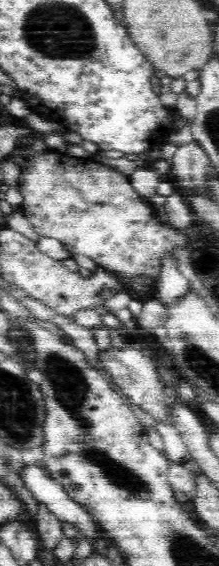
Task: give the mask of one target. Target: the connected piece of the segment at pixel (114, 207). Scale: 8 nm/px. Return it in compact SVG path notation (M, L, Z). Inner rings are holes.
M47 150L45 152L37 152L36 154L33 154L32 156L29 156L26 161L25 161L25 168L24 170L21 170L20 176L18 178L18 189L21 195L23 196L23 209L22 213L27 217L31 225L33 225L33 229L35 229L35 232L40 236L40 237L49 237L49 238L54 238L57 239L59 242L63 243L63 246L69 251L70 257L72 256L87 256L87 258L91 258L91 260L95 261L95 264L101 263L104 267L109 267L110 270L113 270L113 272L118 272L120 274L120 278L124 280L125 284L128 284L130 286L129 292L130 294L136 294L136 296L149 296L151 292L155 293L154 291L158 288L158 283L160 282L160 275L161 275L161 264L163 264L163 258L167 256L167 254L174 254L175 248L179 246L187 246L189 242L188 235L184 231L179 231L177 232L177 229L175 230L174 228L167 228L167 226L163 226L157 218L155 218L156 212L153 212L155 208L151 208L151 205L149 202L145 202L140 198L140 195L137 194L137 191L133 188L133 185L131 184L131 181L129 180L129 176L116 171L112 167L109 167L107 165L103 165L102 163L96 162L95 160L92 160L89 157L83 157L83 158L75 158L72 154L70 155L67 152L59 152L57 150Z

